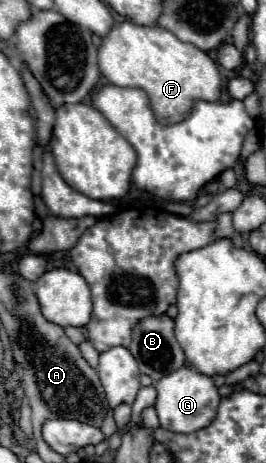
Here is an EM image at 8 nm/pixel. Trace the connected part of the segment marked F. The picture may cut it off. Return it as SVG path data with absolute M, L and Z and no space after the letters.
M128 20L114 24L98 46L100 72L114 86L142 88L148 92L154 114L162 124L182 122L194 100L220 100L222 76L214 60L190 42L180 42L160 26L138 26Z

